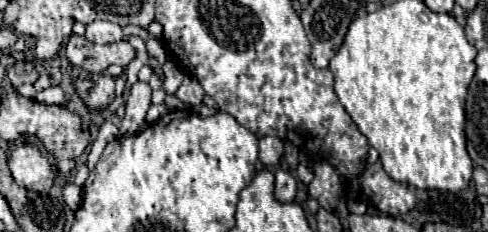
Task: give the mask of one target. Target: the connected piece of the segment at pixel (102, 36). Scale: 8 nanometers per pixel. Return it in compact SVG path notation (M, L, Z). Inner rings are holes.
M93 21L93 23L87 25L85 39L87 41L93 41L93 43L99 43L99 45L103 45L103 43L115 43L115 41L121 41L123 39L123 31L115 23Z

